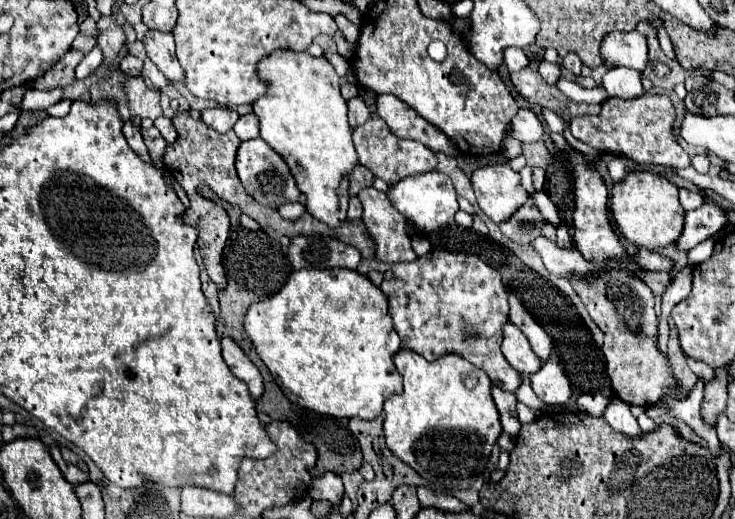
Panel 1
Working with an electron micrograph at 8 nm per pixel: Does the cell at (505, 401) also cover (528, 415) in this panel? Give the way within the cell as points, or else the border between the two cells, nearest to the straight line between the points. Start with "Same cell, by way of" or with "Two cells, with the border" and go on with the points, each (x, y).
Two cells, with the border (518, 401), (516, 409), (518, 413), (518, 420), (520, 420), (522, 425)

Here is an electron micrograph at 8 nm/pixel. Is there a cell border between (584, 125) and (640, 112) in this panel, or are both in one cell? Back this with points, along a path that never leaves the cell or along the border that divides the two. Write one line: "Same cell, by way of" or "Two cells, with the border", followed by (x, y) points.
Same cell, by way of (608, 137), (620, 130)

